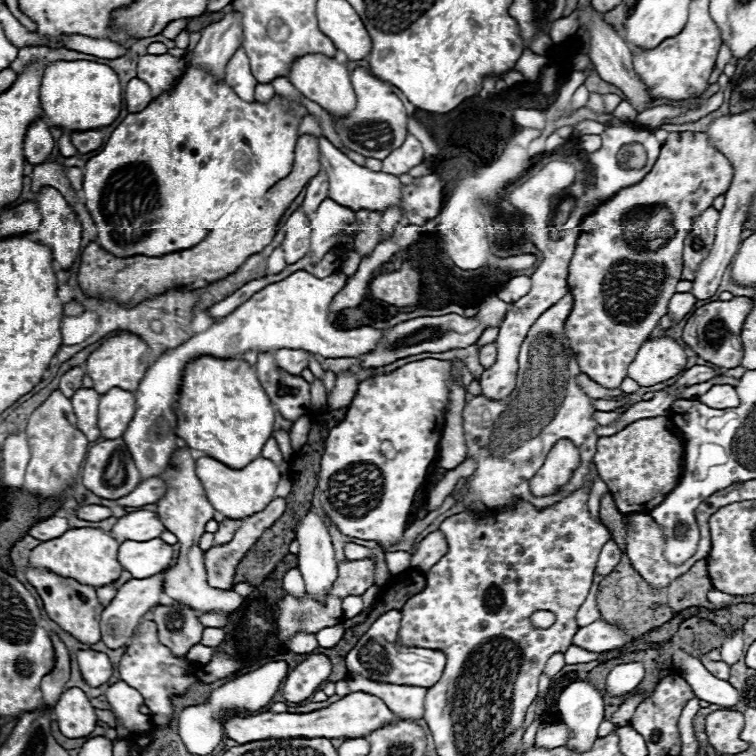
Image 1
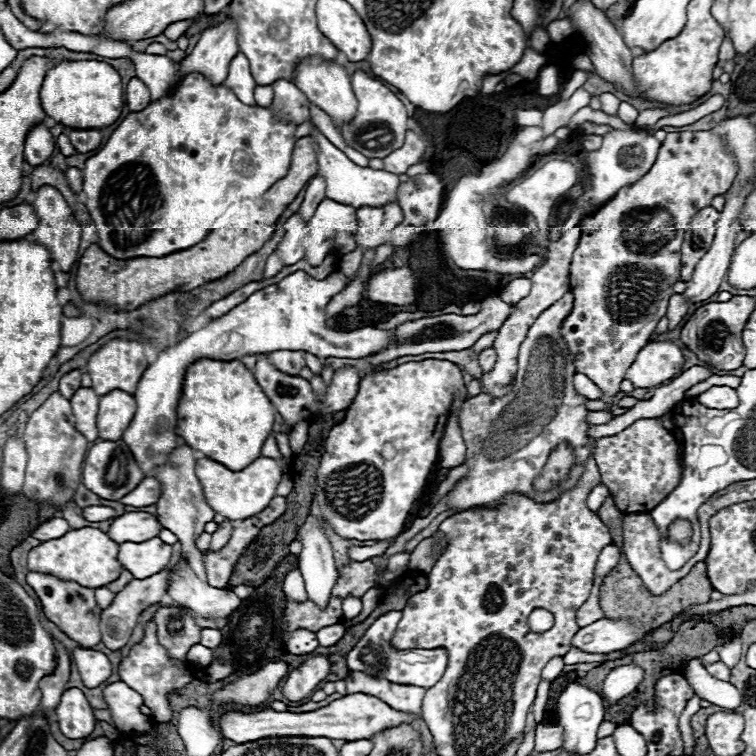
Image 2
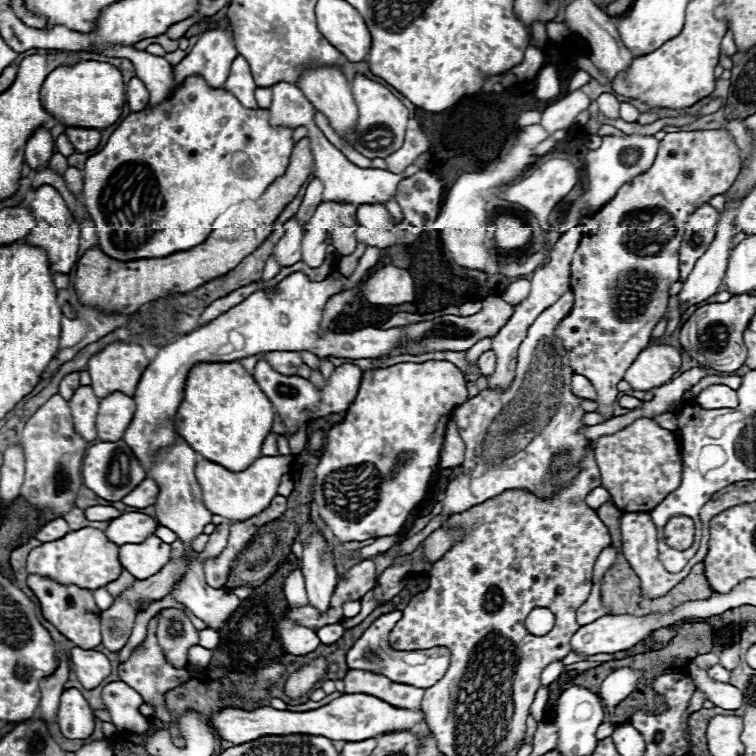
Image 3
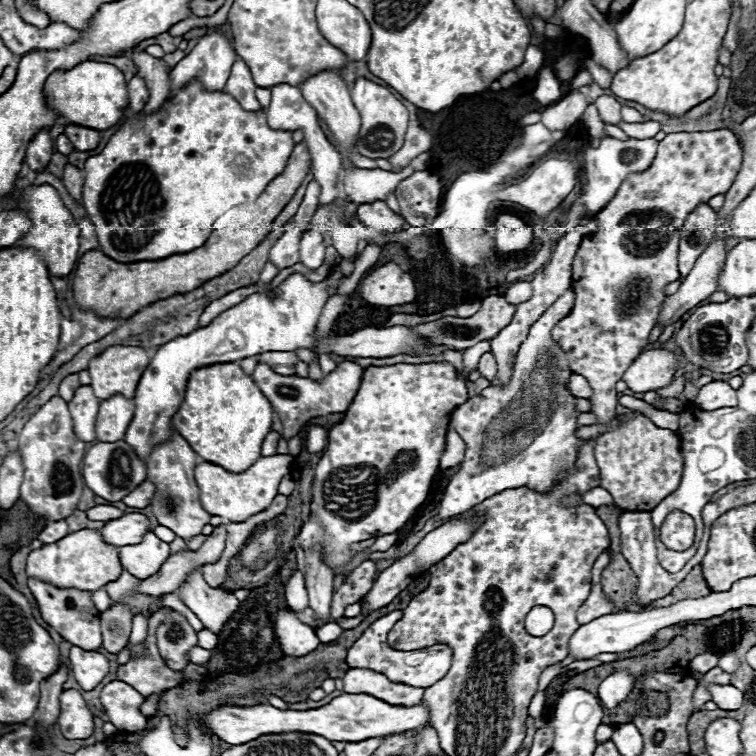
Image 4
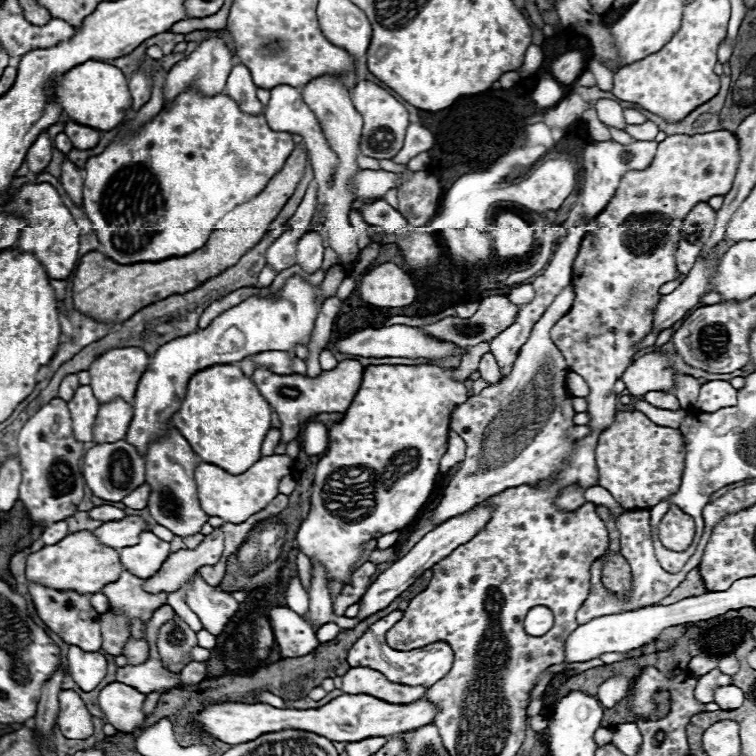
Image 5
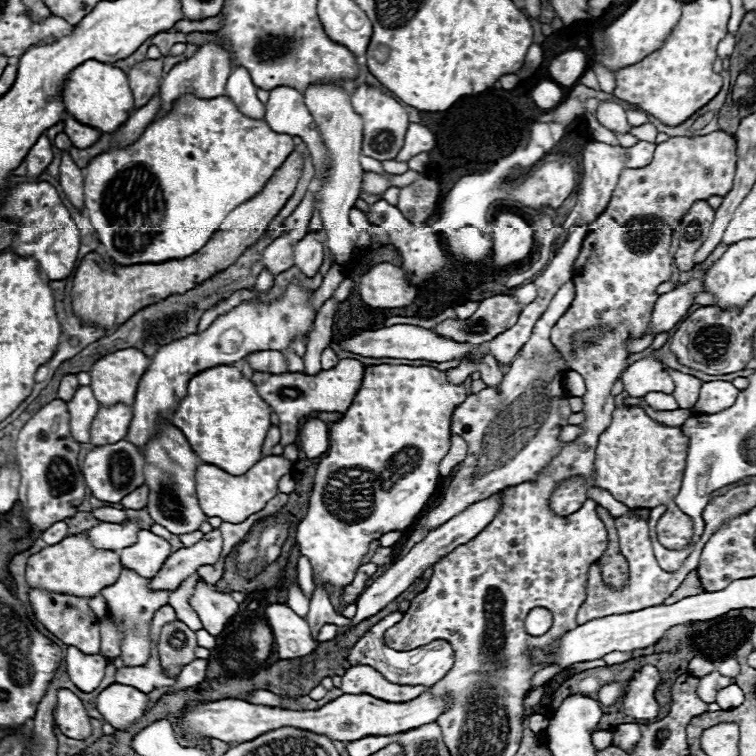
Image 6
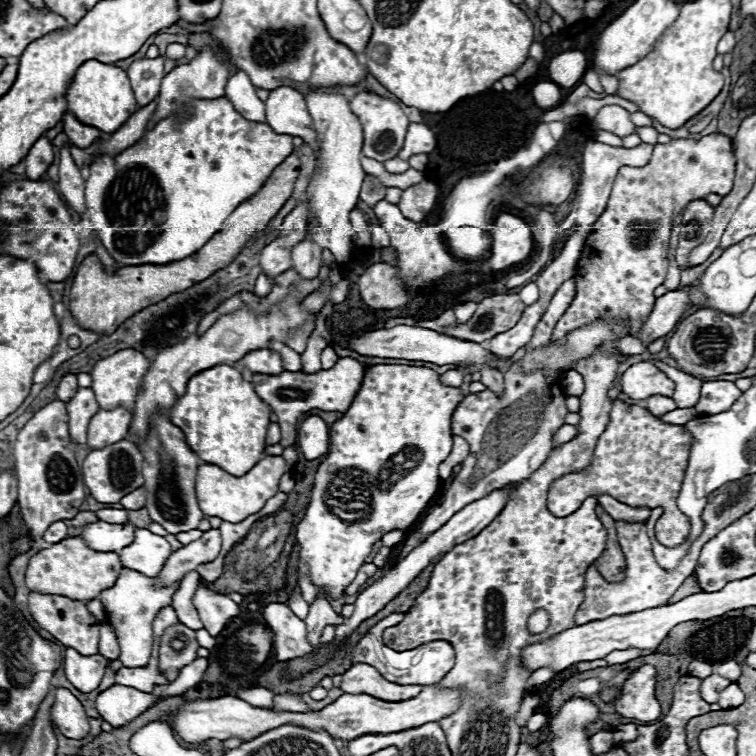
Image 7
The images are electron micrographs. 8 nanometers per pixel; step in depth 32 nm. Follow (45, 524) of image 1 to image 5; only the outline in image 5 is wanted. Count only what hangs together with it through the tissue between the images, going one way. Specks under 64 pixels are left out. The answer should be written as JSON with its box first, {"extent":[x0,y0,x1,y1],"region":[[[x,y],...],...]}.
{"extent":[40,520,68,544],"region":[[[60,520],[60,522],[54,522],[54,524],[50,524],[48,528],[44,528],[40,540],[42,540],[44,544],[56,544],[56,542],[62,540],[66,534],[68,534],[68,524],[66,524],[64,520]]]}

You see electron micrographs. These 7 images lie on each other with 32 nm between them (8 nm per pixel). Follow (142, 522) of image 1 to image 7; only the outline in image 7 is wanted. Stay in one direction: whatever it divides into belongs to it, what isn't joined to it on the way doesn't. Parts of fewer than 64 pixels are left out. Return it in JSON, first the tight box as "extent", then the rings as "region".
{"extent":[80,522,136,552],"region":[[[94,522],[86,526],[80,536],[88,542],[90,548],[100,550],[100,552],[118,552],[134,542],[134,532],[136,526],[126,522],[126,524],[108,524],[108,522]]]}

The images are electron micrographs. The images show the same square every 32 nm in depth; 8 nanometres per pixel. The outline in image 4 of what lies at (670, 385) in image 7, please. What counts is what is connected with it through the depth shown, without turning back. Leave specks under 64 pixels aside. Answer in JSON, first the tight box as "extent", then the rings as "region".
{"extent":[624,348,678,392],"region":[[[652,348],[642,352],[624,374],[624,382],[632,392],[650,392],[668,386],[678,368],[678,354],[668,348]]]}

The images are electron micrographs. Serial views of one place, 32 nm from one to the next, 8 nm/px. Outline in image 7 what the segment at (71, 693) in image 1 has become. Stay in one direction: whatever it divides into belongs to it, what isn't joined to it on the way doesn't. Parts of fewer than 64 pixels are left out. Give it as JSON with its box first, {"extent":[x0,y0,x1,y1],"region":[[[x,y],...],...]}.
{"extent":[50,688,90,740],"region":[[[56,688],[56,702],[50,710],[54,726],[66,736],[74,740],[82,740],[90,734],[88,716],[80,700],[66,688]]]}

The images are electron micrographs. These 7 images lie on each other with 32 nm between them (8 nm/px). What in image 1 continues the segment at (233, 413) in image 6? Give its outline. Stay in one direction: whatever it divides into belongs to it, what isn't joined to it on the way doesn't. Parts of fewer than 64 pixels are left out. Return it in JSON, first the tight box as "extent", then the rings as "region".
{"extent":[172,356,276,468],"region":[[[198,356],[190,360],[182,372],[178,398],[172,408],[176,414],[176,434],[186,446],[230,468],[244,468],[250,460],[258,458],[274,432],[276,408],[260,386],[256,368],[242,360],[242,356]]]}

